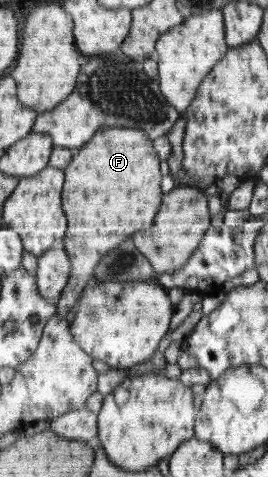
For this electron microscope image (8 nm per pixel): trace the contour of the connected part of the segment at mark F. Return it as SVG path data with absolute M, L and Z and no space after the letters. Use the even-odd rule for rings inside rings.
M120 127L100 128L84 147L76 151L64 171L62 206L68 222L65 249L72 261L72 274L56 305L58 313L65 317L66 309L76 306L83 289L92 282L93 272L102 258L120 242L124 242L128 236L132 236L136 230L146 230L153 226L162 200L160 192L162 174L160 174L160 158L156 156L146 132Z

